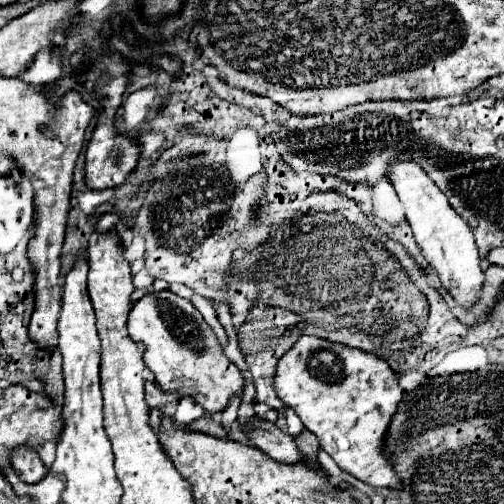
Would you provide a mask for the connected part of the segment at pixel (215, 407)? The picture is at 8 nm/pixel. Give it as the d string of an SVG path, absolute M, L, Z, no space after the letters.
M159 291L157 297L149 293L133 303L127 327L129 337L145 345L143 361L155 373L155 381L163 391L191 395L209 415L223 411L229 397L241 391L241 371L227 359L211 327L191 301L171 291Z

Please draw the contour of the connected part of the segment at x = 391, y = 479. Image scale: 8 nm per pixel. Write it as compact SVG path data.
M303 335L279 359L279 365L275 369L275 391L279 399L301 417L303 425L317 435L321 449L327 451L343 471L377 489L399 489L401 481L395 475L387 457L383 457L383 435L405 391L399 387L393 369L381 357L355 347L347 347L343 343L333 343L329 339Z

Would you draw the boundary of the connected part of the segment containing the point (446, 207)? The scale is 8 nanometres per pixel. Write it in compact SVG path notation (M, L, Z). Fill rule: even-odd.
M389 161L389 181L397 191L401 205L405 207L407 221L413 229L413 237L421 247L427 261L439 273L441 283L449 293L465 307L473 305L483 285L483 269L477 245L469 225L455 213L441 189L423 173L423 167L415 161Z

